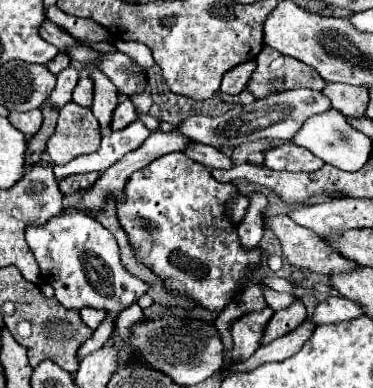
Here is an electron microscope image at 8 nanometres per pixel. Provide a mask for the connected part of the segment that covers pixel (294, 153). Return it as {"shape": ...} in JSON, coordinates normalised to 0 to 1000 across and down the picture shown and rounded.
{"shape":[[[761,366],[740,381],[724,381],[708,397],[708,423],[729,438],[777,438],[777,443],[842,443],[869,428],[869,418],[847,407],[831,387],[788,366]]]}

